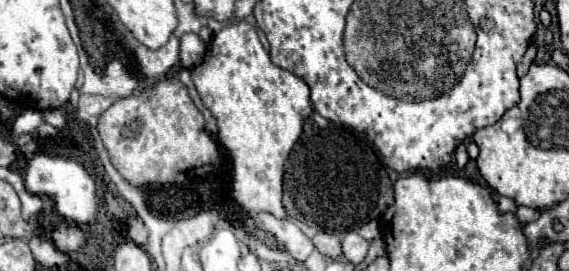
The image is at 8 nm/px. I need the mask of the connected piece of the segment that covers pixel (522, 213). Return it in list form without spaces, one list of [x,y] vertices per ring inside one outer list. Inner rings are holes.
[[[518,207],[516,217],[518,217],[518,221],[520,221],[522,225],[526,225],[526,223],[530,223],[532,219],[538,219],[538,217],[540,217],[540,213],[542,213],[542,211],[532,209],[532,207]]]

